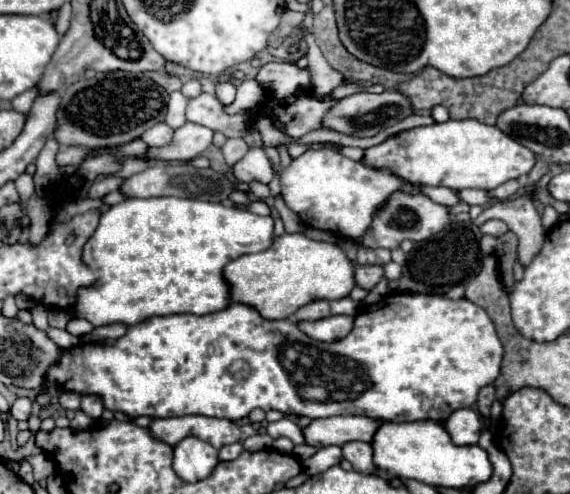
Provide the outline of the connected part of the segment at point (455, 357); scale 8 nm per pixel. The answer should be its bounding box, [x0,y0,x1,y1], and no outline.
[46,293,504,423]

